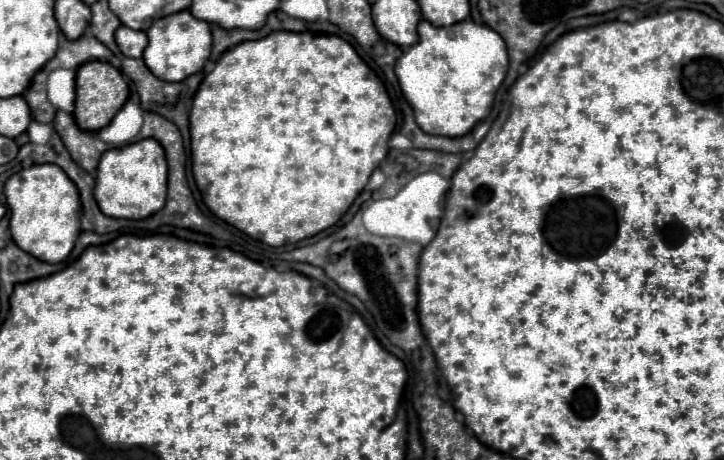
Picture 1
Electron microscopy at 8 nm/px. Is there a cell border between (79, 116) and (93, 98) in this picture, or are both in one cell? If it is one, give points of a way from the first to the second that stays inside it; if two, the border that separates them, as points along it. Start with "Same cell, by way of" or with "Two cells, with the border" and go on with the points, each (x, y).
Same cell, by way of (81, 103)

